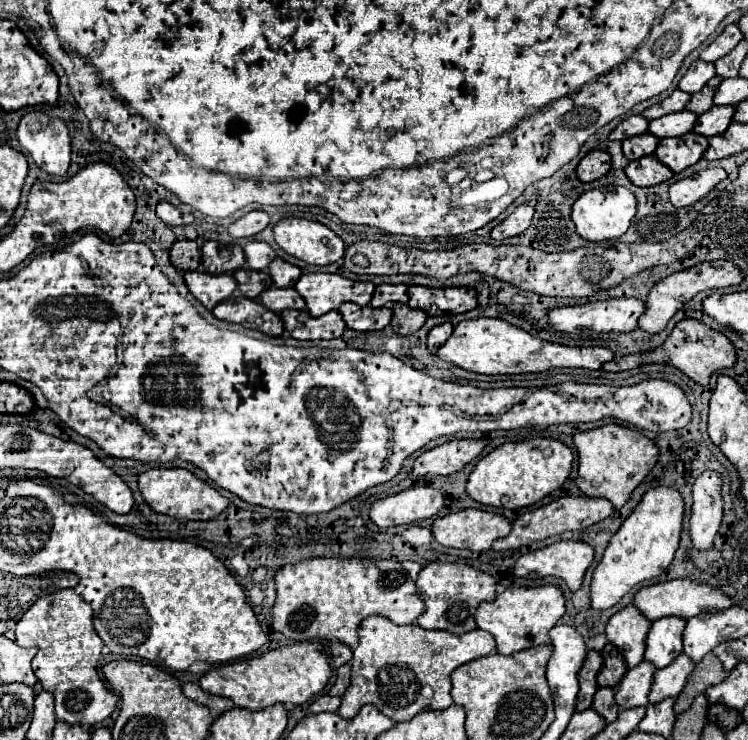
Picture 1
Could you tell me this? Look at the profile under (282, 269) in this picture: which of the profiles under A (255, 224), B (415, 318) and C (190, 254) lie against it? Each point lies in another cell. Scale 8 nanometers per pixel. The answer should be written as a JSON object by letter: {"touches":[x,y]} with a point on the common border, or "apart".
{"A":"apart","B":"apart","C":"apart"}

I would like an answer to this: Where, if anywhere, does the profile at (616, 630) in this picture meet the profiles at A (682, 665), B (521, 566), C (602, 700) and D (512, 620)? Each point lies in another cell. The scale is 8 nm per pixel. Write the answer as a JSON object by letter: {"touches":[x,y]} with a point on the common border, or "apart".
{"A":"apart","B":"apart","C":"apart","D":"apart"}

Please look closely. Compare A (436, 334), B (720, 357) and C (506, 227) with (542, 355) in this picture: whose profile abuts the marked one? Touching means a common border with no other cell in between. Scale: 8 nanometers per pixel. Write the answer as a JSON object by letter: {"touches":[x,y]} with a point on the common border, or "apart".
{"A":{"touches":[446,339]},"B":{"touches":[607,361]},"C":"apart"}

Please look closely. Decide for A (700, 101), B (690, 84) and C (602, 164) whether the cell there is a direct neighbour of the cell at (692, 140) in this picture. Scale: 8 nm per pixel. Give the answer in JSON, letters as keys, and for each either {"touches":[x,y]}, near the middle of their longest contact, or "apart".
{"A":"apart","B":"apart","C":"apart"}

